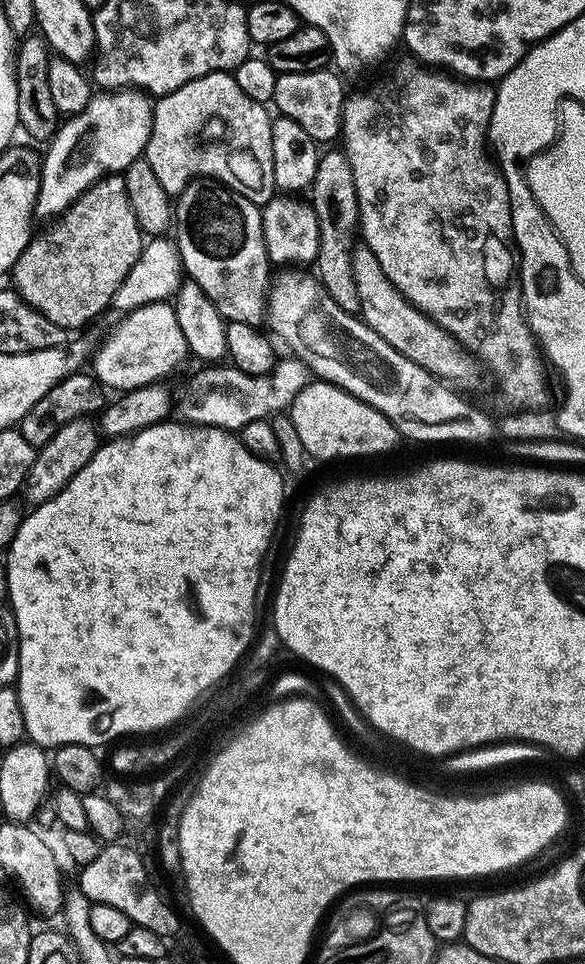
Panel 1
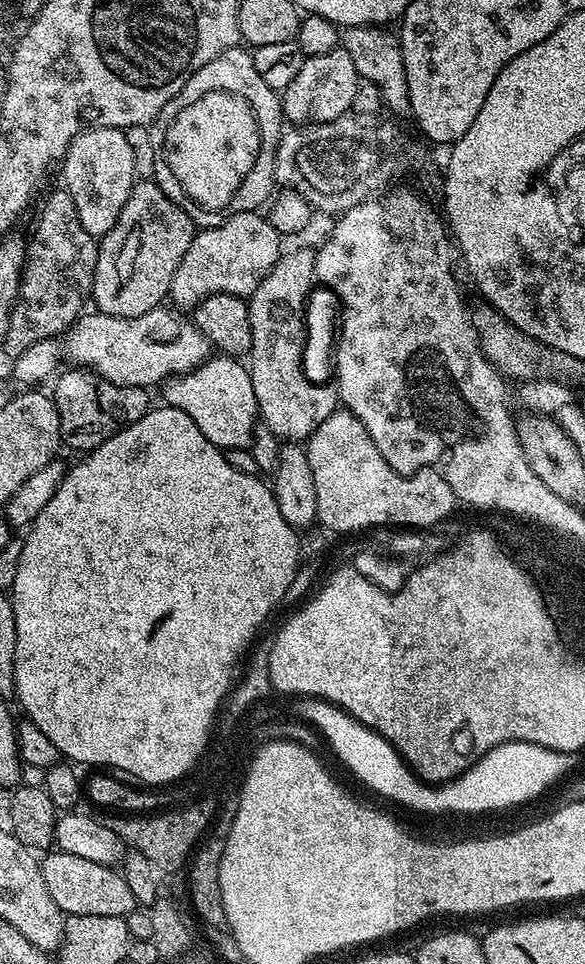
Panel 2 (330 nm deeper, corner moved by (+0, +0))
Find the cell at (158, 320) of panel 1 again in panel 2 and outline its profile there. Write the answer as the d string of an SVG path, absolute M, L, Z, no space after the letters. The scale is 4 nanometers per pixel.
M209 355L192 372L165 380L162 391L163 403L169 408L190 414L190 418L194 418L194 426L198 426L198 430L202 430L202 434L206 434L206 438L210 438L216 448L227 450L251 447L253 432L258 425L258 411L251 375L237 357Z

